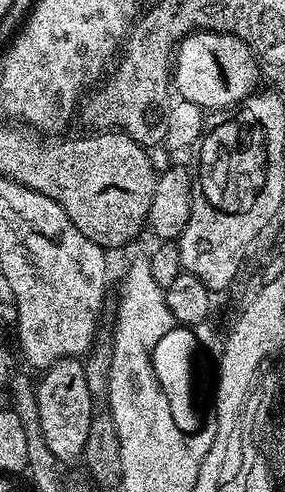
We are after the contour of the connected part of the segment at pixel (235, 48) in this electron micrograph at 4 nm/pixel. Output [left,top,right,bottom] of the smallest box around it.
[172,31,260,111]

